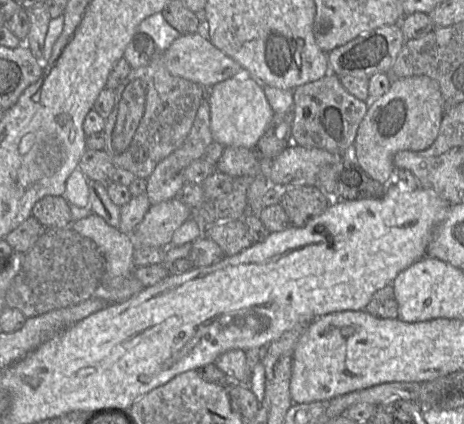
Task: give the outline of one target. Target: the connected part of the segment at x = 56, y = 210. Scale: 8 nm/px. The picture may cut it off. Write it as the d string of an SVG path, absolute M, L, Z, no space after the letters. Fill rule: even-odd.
M45 196L32 209L32 215L48 229L63 229L72 223L69 202L64 196Z

